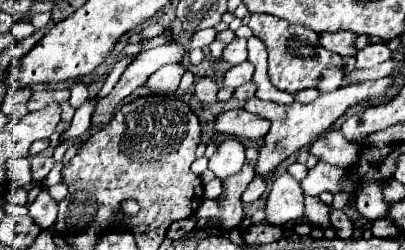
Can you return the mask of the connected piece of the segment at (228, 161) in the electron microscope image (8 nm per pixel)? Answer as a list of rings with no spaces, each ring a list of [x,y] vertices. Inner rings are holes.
[[[225,139],[217,145],[217,151],[209,159],[209,169],[223,181],[229,175],[241,171],[245,163],[245,147],[237,139]]]

